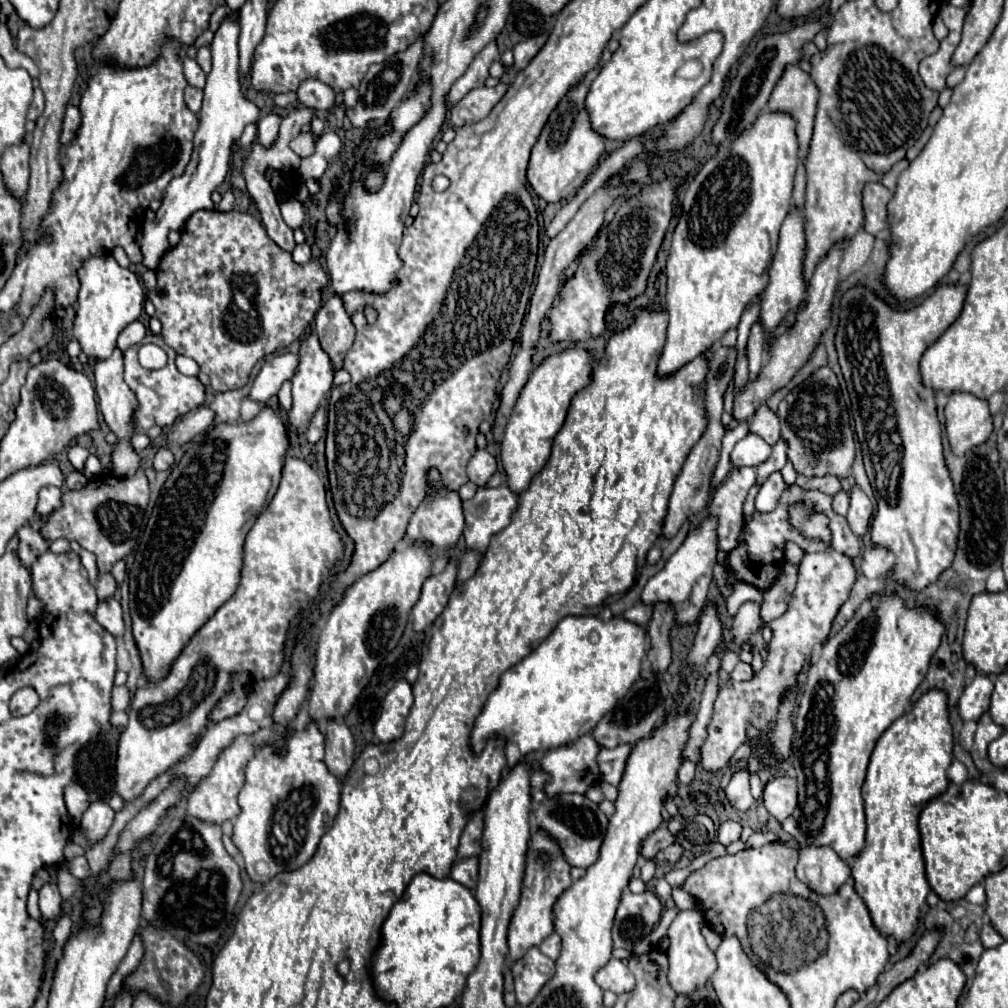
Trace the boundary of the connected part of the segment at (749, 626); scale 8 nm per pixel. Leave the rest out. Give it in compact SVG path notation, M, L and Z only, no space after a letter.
M744 602L740 606L740 610L734 616L732 628L730 628L732 638L730 638L730 642L724 644L726 650L738 654L742 644L746 644L758 630L762 630L764 622L762 622L760 610L762 610L762 602Z

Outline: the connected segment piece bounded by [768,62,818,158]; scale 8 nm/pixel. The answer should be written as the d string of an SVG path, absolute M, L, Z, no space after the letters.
M788 64L776 82L772 96L768 100L768 110L770 112L788 112L796 118L796 134L800 142L800 158L804 158L810 136L812 136L812 126L814 126L814 116L816 116L816 104L818 104L818 86L810 78L808 72L800 68L800 64Z

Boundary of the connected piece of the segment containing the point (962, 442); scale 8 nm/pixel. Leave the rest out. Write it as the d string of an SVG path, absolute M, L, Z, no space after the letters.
M952 392L944 414L948 440L954 452L968 452L968 448L984 444L992 434L988 400L980 400L974 394Z

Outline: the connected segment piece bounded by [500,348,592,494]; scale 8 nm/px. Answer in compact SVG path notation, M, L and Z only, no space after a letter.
M568 348L560 354L554 354L546 358L530 376L528 384L522 388L520 398L512 410L512 416L508 418L504 438L500 442L500 460L508 478L508 488L512 492L520 494L528 488L532 478L544 468L550 448L552 448L552 438L556 432L562 428L568 406L572 396L590 384L590 370L592 370L592 356L590 352L582 348Z

